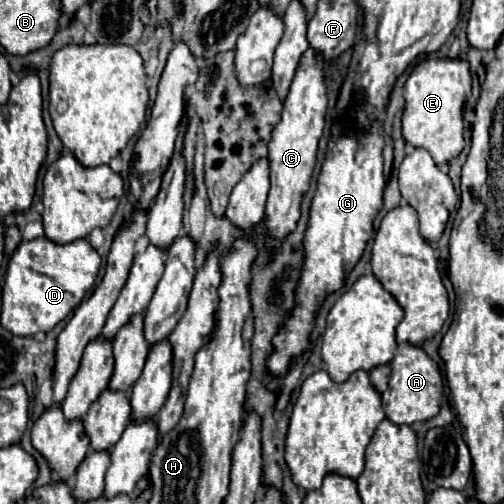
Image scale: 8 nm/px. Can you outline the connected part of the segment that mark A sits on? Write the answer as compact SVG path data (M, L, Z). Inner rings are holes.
M401 343L397 355L391 361L389 389L383 393L383 407L387 419L391 419L397 425L427 421L439 413L441 395L443 395L443 377L439 365L421 347Z

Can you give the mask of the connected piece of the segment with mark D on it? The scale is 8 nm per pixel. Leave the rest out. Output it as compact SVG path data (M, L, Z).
M47 237L23 241L7 267L1 313L3 327L21 337L51 331L83 301L85 293L95 285L99 265L101 257L87 239L77 239L65 245L57 245Z

